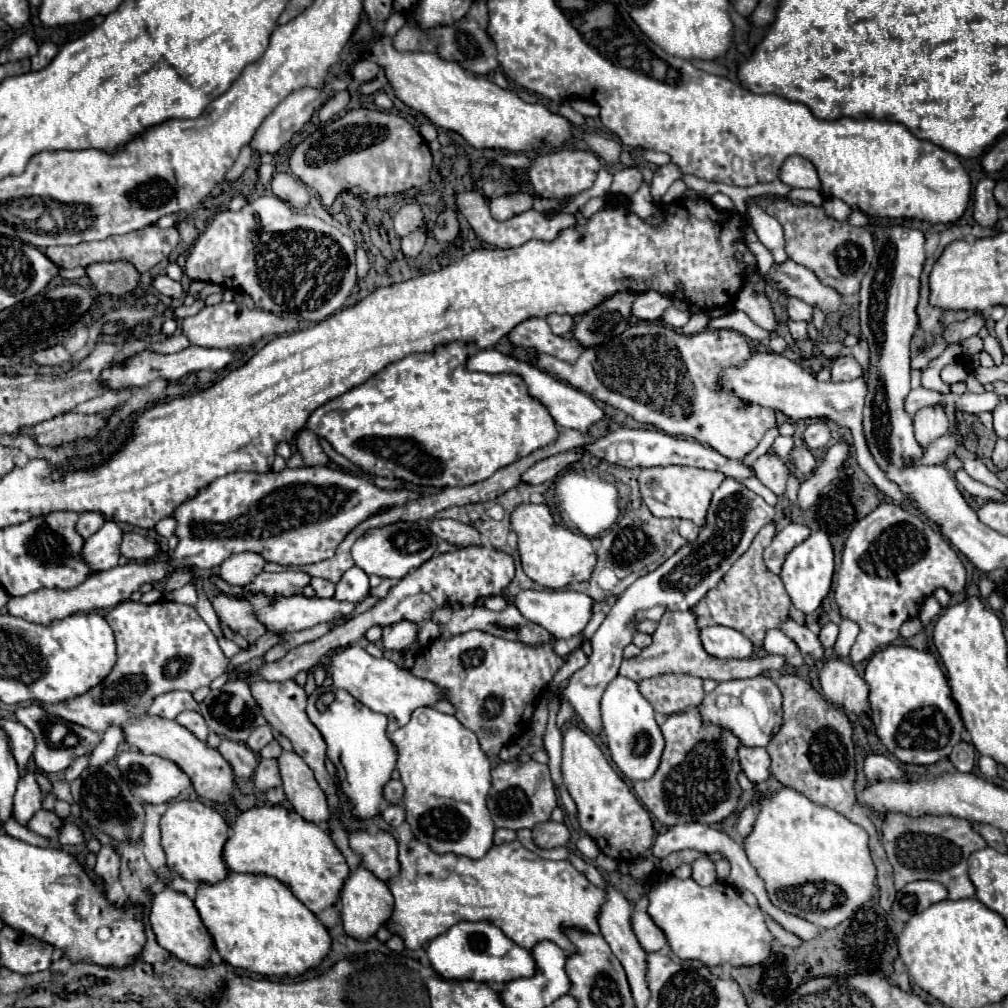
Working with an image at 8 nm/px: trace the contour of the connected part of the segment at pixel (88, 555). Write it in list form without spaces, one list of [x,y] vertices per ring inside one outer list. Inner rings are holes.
[[[106,521],[90,539],[84,541],[82,561],[90,567],[92,573],[108,571],[118,565],[118,545],[122,539],[122,529],[114,521]]]

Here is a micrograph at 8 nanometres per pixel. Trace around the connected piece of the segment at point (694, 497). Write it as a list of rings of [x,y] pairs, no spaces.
[[[680,465],[648,467],[648,469],[640,469],[638,475],[642,501],[646,503],[646,507],[654,517],[690,519],[698,527],[706,525],[706,511],[710,507],[710,499],[722,481],[724,481],[724,473],[696,469],[696,467],[680,467]]]

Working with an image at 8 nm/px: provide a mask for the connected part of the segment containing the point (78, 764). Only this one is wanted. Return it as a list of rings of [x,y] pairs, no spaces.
[[[82,755],[78,759],[74,759],[74,763],[66,769],[66,781],[74,781],[90,763],[90,755]]]

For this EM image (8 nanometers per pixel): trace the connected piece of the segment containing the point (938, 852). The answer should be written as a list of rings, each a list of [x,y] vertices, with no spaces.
[[[888,813],[882,823],[884,849],[894,867],[894,885],[902,889],[910,881],[932,879],[948,889],[948,899],[968,899],[976,895],[976,887],[968,877],[968,857],[986,847],[982,835],[966,819],[956,817],[906,817]]]

